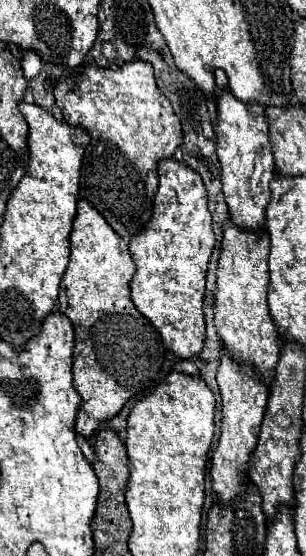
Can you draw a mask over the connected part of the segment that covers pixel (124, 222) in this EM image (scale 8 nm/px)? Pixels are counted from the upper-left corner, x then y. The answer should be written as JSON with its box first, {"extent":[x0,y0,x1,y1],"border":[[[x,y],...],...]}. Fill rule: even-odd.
{"extent":[55,61,183,241],"border":[[[127,61],[117,69],[105,69],[89,63],[81,73],[59,79],[55,85],[55,103],[69,125],[79,125],[91,135],[81,165],[79,197],[99,209],[111,227],[129,241],[151,219],[153,195],[157,193],[157,161],[173,157],[183,141],[181,123],[173,113],[169,99],[157,87],[151,65],[147,65],[147,61]]]}

